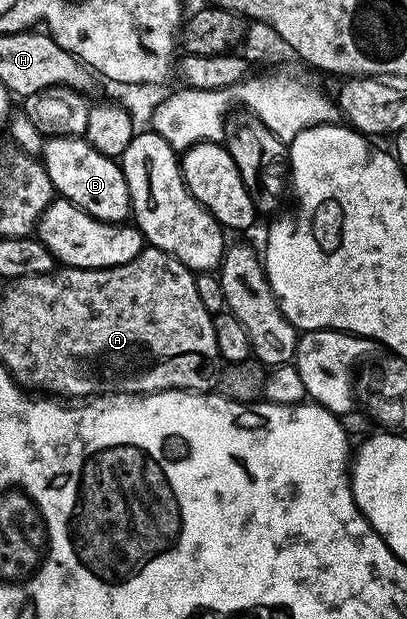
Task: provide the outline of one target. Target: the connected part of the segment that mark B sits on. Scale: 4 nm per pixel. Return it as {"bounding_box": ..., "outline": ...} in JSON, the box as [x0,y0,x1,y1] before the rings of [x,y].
{"bounding_box":[41,138,132,225],"outline":[[[48,138],[43,145],[41,162],[47,168],[47,176],[56,192],[85,213],[106,223],[120,225],[132,218],[129,185],[123,176],[122,166],[109,156],[97,153],[86,138]]]}

